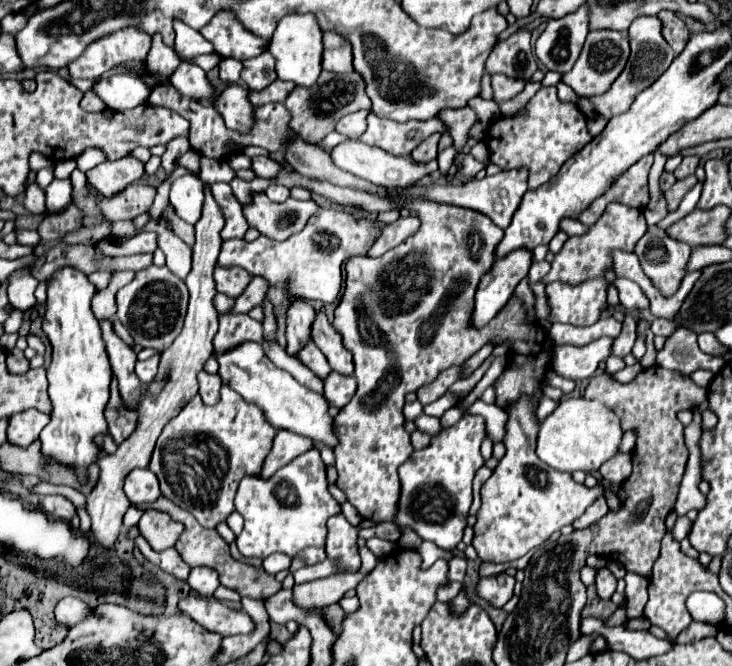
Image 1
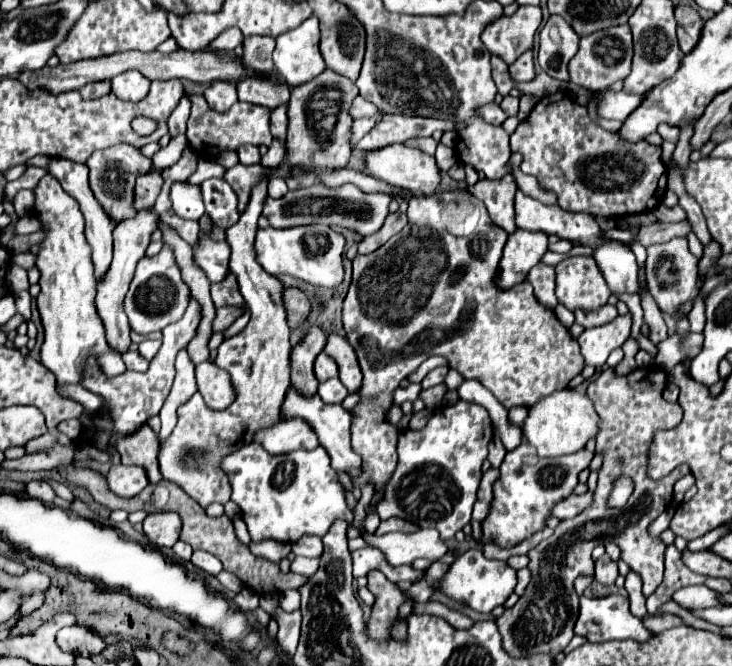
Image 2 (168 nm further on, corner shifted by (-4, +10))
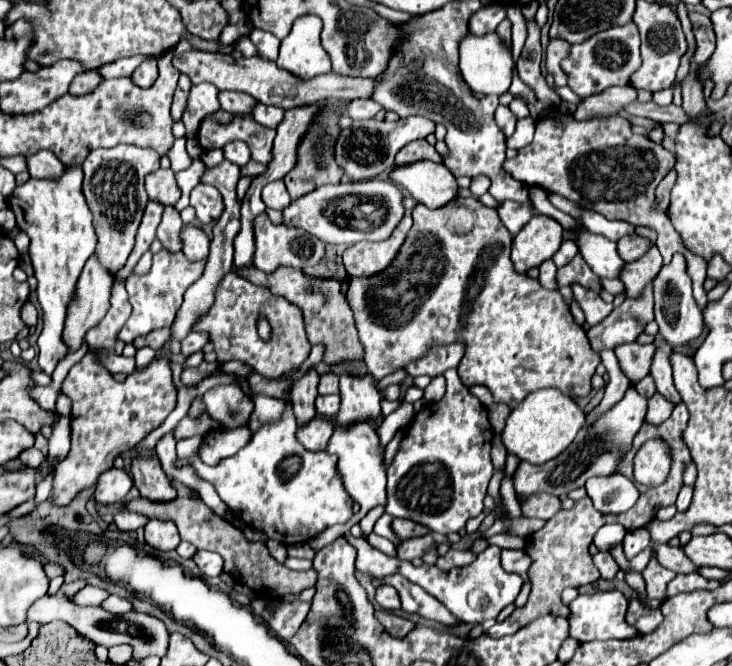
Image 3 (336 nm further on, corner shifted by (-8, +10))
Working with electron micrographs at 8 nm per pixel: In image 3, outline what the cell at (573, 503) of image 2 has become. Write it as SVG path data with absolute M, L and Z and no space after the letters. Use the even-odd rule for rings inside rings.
M535 494L535 498L529 498L521 504L525 518L543 518L549 520L557 512L561 512L561 500L553 494Z

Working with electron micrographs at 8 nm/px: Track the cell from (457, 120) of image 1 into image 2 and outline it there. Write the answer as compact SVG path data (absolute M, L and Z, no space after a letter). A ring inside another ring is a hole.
M487 104L487 106L479 108L479 112L485 118L485 122L495 124L495 126L501 126L507 120L507 114L499 108L499 104Z

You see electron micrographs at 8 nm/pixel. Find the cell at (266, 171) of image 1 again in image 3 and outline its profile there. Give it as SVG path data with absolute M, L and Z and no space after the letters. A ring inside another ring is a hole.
M229 142L227 146L223 146L223 152L225 152L225 158L237 166L245 166L251 160L251 152L245 142Z

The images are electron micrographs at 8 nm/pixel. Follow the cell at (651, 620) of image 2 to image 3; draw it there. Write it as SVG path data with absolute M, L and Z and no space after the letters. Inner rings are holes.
M633 598L627 610L627 622L631 622L631 626L635 626L641 634L649 634L661 626L663 614L661 610L651 610L651 608L641 606L641 602Z

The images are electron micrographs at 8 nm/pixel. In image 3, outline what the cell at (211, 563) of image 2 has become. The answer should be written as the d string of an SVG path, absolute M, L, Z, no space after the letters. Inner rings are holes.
M197 550L193 556L195 564L207 574L207 576L219 576L223 572L223 558L215 552L207 550Z

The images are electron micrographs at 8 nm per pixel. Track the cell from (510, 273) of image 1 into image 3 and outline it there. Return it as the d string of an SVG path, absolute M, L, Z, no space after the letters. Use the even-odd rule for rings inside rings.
M533 216L513 238L511 260L519 274L533 266L541 266L561 246L563 226L551 216Z

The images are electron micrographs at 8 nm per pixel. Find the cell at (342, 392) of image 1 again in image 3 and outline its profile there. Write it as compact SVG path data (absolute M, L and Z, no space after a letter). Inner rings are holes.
M329 394L329 396L319 396L317 402L317 412L323 416L333 416L339 412L339 394Z

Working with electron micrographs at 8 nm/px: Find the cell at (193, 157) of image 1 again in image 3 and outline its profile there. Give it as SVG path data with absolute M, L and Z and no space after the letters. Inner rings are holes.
M165 206L163 220L157 228L157 238L163 242L163 248L167 248L171 252L179 252L183 248L183 240L181 240L183 226L185 224L179 216L179 210L175 210L173 206Z

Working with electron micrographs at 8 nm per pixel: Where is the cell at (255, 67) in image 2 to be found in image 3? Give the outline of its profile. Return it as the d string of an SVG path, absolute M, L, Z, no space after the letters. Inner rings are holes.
M253 30L249 34L249 38L255 44L259 56L263 56L267 60L275 60L275 54L279 54L279 40L273 34L263 32L263 30Z

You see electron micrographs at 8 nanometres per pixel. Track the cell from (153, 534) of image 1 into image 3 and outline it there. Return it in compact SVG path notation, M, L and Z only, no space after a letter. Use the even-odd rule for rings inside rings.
M149 520L145 526L145 542L161 552L175 550L181 542L179 530L171 520Z

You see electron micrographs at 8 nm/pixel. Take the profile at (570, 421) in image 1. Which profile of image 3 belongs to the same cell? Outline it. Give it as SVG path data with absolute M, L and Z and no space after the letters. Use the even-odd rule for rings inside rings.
M547 388L529 394L517 408L511 410L507 424L501 432L501 438L507 446L507 452L517 454L521 460L531 464L543 464L559 456L573 440L575 434L585 426L585 412L583 408L567 394Z

